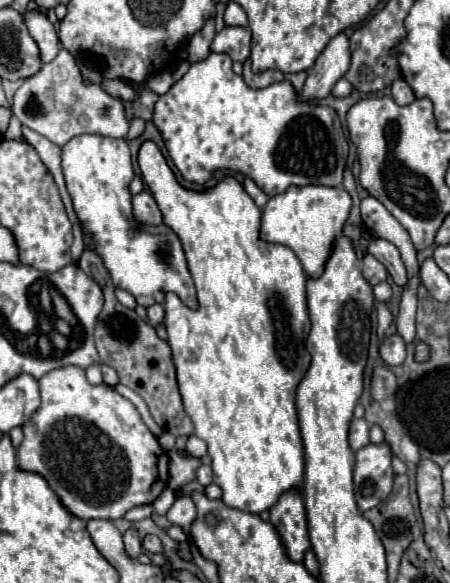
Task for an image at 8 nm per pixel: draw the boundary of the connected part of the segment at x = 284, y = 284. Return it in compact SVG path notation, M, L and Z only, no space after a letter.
M146 141L140 147L138 163L142 179L150 187L164 215L164 223L184 245L198 291L198 309L182 305L174 293L166 295L164 301L164 325L174 355L184 409L194 423L194 435L208 445L214 483L222 489L222 501L228 507L258 515L270 509L282 493L290 489L302 491L304 447L296 415L296 387L310 367L310 353L304 345L306 335L310 333L306 307L308 275L288 247L264 243L260 239L262 213L234 177L222 179L214 189L204 193L188 191L176 181L164 155L152 141Z

